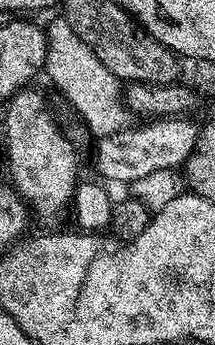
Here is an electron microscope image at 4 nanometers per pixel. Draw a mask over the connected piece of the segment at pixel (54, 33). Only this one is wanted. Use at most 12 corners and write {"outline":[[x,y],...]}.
{"outline":[[63,17],[44,74],[93,137],[130,126],[122,80]]}

